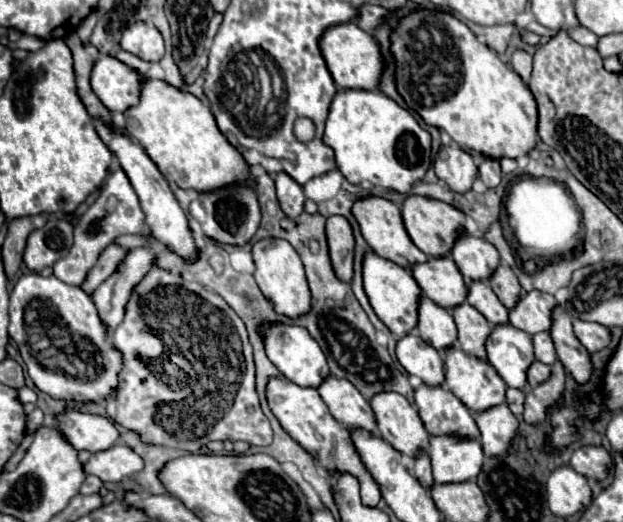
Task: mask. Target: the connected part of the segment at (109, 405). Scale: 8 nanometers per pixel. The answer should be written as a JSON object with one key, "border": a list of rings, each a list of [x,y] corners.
{"border":[[[153,265],[147,275],[135,285],[135,289],[131,291],[131,297],[127,301],[125,307],[125,319],[123,323],[115,329],[115,333],[111,335],[111,345],[121,351],[123,357],[123,369],[119,371],[119,385],[117,389],[105,397],[105,409],[109,419],[113,419],[115,423],[123,425],[129,431],[135,431],[139,435],[139,439],[147,445],[161,445],[161,447],[171,447],[171,449],[181,449],[181,451],[191,451],[197,453],[201,451],[209,441],[247,441],[251,445],[269,445],[273,431],[269,425],[269,419],[263,415],[261,405],[259,405],[259,395],[255,391],[255,363],[253,363],[253,347],[249,343],[249,335],[245,329],[245,323],[237,317],[237,313],[225,303],[225,299],[195,283],[195,281],[185,281],[181,275],[173,275],[171,271],[165,271],[157,265]]]}

